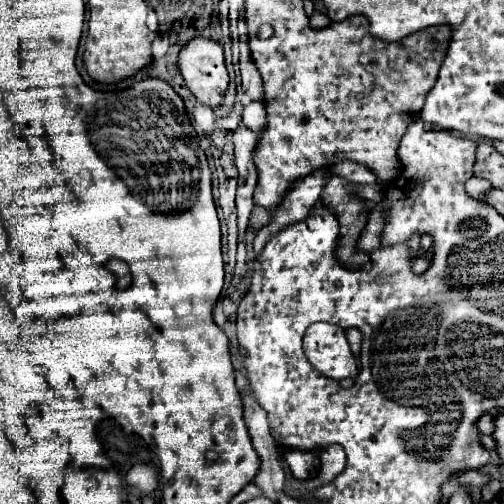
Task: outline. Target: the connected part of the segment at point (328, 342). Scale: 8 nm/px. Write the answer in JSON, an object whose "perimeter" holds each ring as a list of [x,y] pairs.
{"perimeter":[[[312,324],[304,334],[304,354],[314,370],[326,378],[356,378],[358,366],[344,336],[336,324]]]}

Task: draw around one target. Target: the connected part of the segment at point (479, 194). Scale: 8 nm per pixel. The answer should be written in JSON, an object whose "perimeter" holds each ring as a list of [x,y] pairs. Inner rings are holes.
{"perimeter":[[[472,176],[468,182],[466,182],[466,192],[476,198],[476,200],[482,200],[484,194],[488,194],[488,190],[492,190],[492,186],[488,186],[488,182],[484,182],[482,178],[476,178]]]}

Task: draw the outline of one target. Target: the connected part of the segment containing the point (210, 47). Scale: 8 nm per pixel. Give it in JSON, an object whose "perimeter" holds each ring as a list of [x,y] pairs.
{"perimeter":[[[194,38],[180,50],[178,68],[186,86],[204,106],[218,108],[228,88],[228,70],[224,52],[218,42],[208,38]]]}

